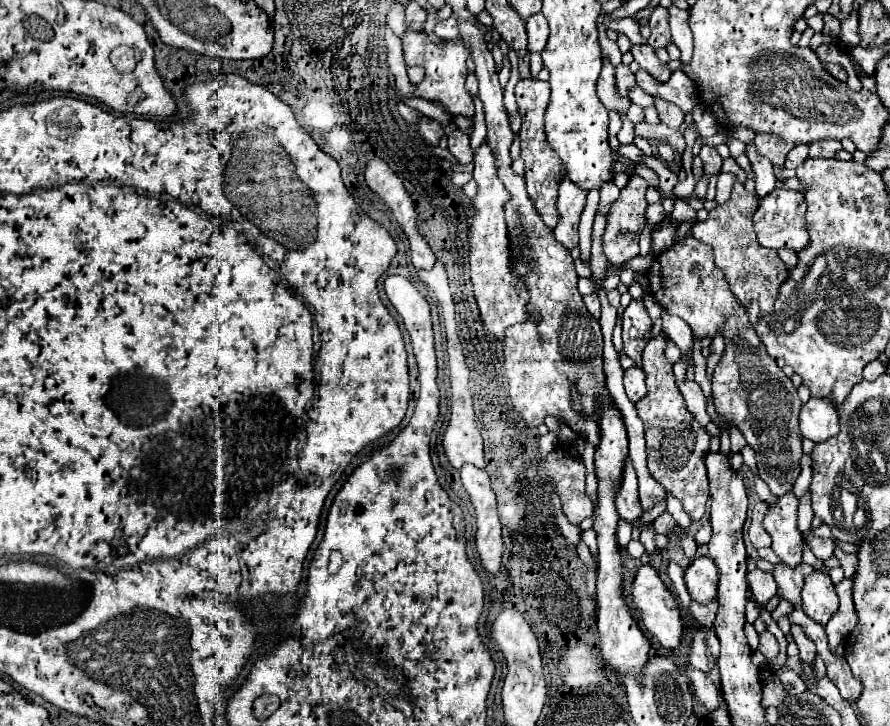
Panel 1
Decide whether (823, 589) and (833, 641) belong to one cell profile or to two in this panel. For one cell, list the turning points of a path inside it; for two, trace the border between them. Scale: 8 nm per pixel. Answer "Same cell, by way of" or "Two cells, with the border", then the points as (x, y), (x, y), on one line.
Two cells, with the border (824, 626), (827, 626), (828, 621), (838, 612), (839, 609), (839, 597), (836, 593), (835, 586)

